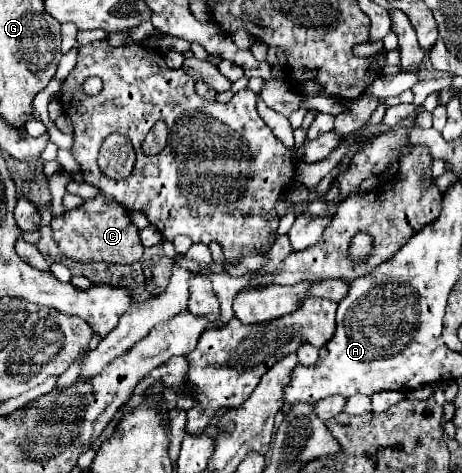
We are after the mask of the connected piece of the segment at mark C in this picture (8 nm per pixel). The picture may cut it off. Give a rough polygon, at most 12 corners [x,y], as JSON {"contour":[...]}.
{"contour":[[103,193],[53,219],[61,253],[129,265],[143,255],[129,209]]}

